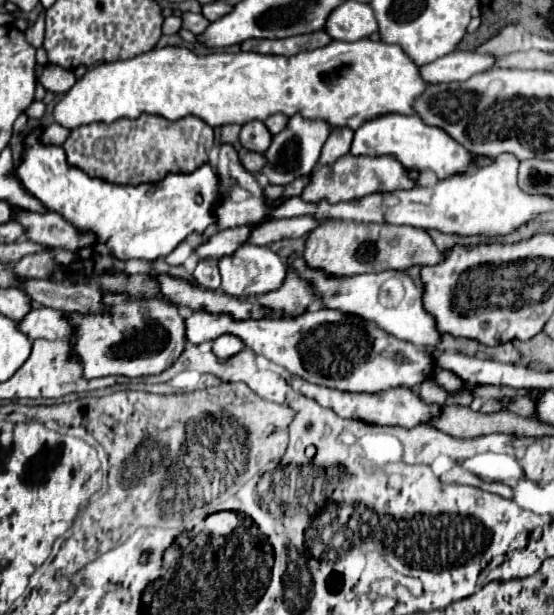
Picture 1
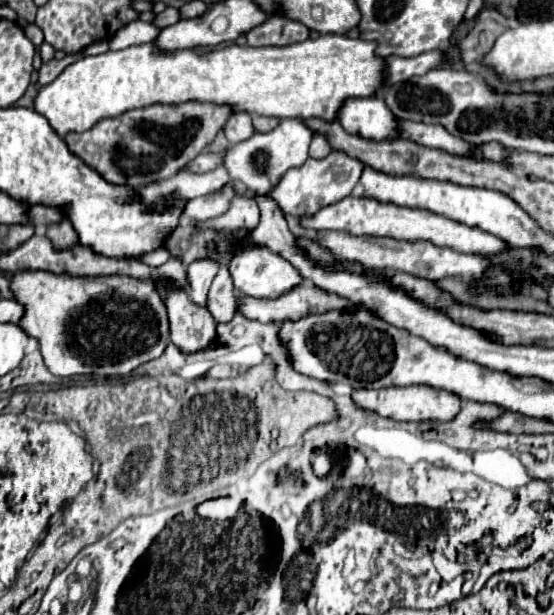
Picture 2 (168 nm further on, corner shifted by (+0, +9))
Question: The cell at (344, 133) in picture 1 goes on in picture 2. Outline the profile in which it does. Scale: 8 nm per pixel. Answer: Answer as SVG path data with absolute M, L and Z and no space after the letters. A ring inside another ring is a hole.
M316 133L316 135L312 137L312 145L310 145L310 157L320 159L320 157L326 157L330 151L332 151L332 149L330 149L330 143L328 143L326 135L324 135L324 133Z

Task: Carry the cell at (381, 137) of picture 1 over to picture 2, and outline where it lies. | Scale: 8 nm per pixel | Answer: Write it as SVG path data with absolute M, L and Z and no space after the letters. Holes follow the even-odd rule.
M352 97L348 101L344 101L344 105L340 107L338 113L340 125L350 131L352 135L360 135L364 139L374 139L374 141L382 141L382 139L396 139L398 131L396 131L396 117L392 115L392 111L384 105L382 97Z

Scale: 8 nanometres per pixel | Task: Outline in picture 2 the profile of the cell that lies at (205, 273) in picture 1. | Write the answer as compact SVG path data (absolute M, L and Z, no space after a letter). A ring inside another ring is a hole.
M212 259L194 261L186 267L186 281L188 281L186 289L188 289L188 297L192 299L192 303L200 307L206 305L206 295L216 273L218 273L218 261L212 261Z

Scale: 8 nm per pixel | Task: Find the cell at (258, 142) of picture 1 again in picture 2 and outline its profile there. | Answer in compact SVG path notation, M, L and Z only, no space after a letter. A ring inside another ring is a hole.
M234 113L224 125L224 135L230 143L244 141L252 133L254 133L254 127L252 127L252 119L248 113Z

